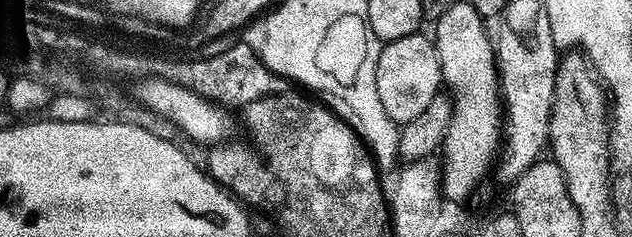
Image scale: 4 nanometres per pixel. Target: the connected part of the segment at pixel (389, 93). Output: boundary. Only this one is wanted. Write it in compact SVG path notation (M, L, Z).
M422 34L383 42L376 65L376 93L380 93L384 113L388 113L390 120L399 125L412 121L412 117L420 117L420 113L432 105L443 86L440 57L434 48L433 38Z

